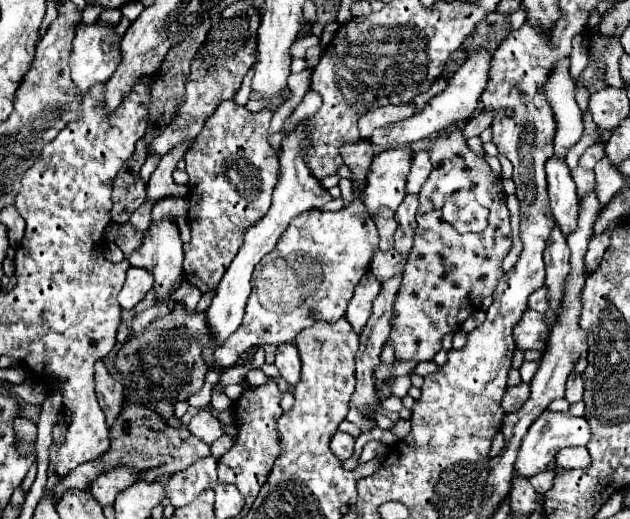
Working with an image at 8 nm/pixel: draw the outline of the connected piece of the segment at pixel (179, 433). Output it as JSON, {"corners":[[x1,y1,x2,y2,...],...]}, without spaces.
{"corners":[[126,405,122,409,120,417,116,419,114,427,110,429,110,443,112,445,110,445,108,453,104,453,100,459,84,463,84,465,76,467,70,475,62,477,54,491,54,497,58,497,58,491,62,495,68,489,86,489,94,481,94,477,98,477,102,471,108,471,118,465,126,465,126,467,132,467,134,471,138,471,138,479,154,481,154,479,158,479,158,475,160,477,174,475,178,471,184,471,186,467,194,465,198,459,210,455,208,443,204,445,198,437,194,437,184,427,174,429,174,427,166,425,154,411,140,407,140,405]]}

